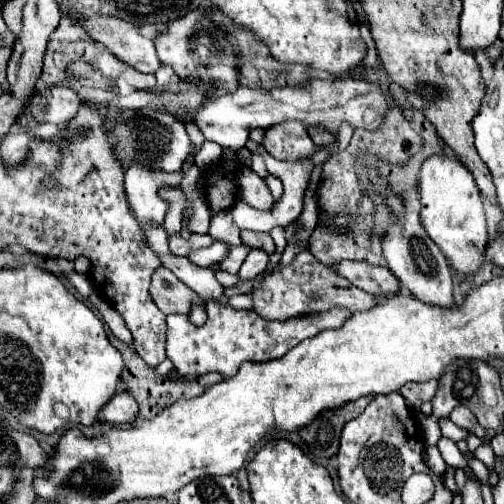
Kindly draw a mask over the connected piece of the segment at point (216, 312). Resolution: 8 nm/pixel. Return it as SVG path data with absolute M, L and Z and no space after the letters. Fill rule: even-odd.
M211 300L207 304L207 322L203 326L193 326L193 322L183 314L167 316L167 356L183 376L219 372L229 378L237 374L243 362L269 362L285 356L305 338L313 338L327 328L339 328L339 324L343 326L351 316L351 310L327 310L327 314L303 314L303 318L291 318L287 322L269 322L253 310L235 310Z

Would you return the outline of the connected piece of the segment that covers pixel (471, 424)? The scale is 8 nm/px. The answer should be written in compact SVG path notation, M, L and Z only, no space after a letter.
M459 404L453 409L451 420L457 426L467 429L479 438L486 436L486 430L477 422L474 414L463 404Z

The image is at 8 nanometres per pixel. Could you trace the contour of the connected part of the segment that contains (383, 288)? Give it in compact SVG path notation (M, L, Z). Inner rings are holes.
M339 262L339 266L331 266L339 276L347 278L351 284L359 286L367 294L391 296L401 290L399 280L391 274L389 268L373 266L369 262Z

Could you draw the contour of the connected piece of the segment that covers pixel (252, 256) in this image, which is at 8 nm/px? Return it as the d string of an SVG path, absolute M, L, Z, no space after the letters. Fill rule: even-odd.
M253 248L239 270L239 278L255 278L265 270L267 264L269 264L269 254L261 248Z

